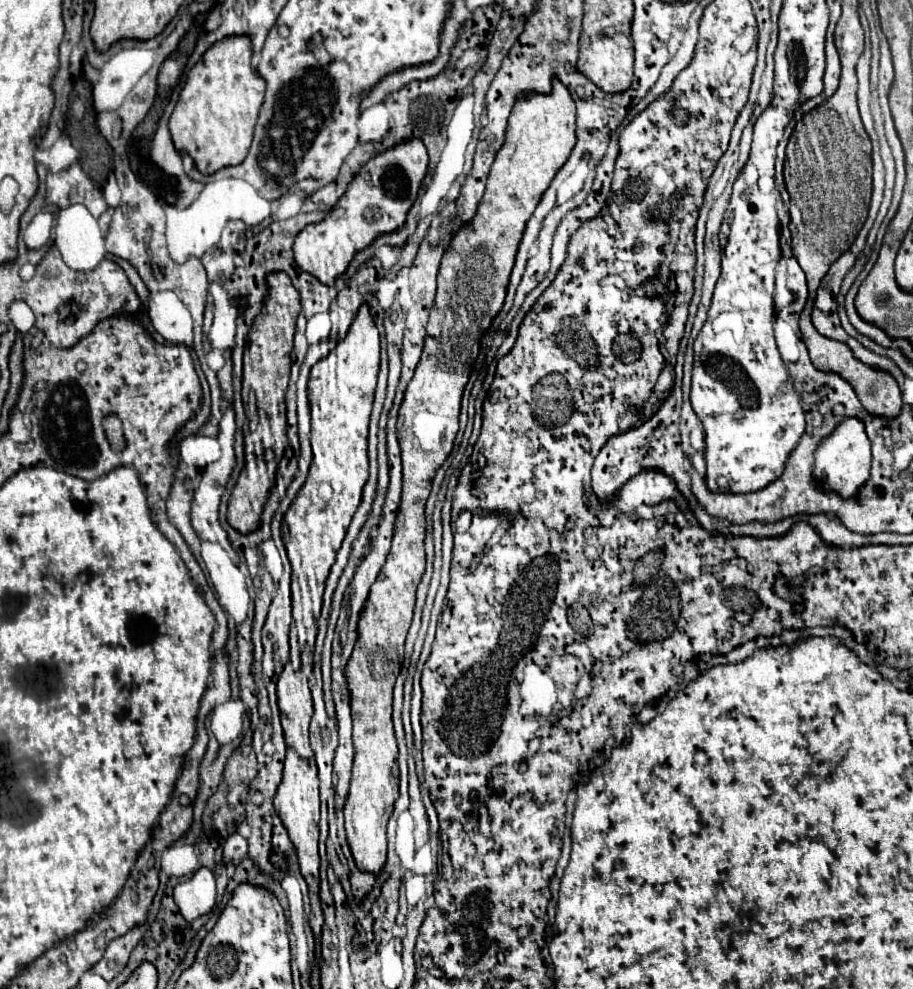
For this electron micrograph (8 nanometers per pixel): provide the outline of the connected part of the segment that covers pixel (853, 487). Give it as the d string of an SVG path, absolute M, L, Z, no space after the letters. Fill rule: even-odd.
M849 416L843 418L837 428L819 442L815 450L815 478L825 482L827 490L837 490L841 498L851 498L867 482L871 468L871 442L865 434L863 420Z

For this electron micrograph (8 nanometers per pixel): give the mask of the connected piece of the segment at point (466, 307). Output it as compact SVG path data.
M553 78L549 94L531 92L515 100L507 120L505 142L489 170L487 188L477 214L453 234L443 254L425 348L399 408L397 440L403 460L403 496L395 518L391 550L363 604L357 622L357 642L345 666L355 746L351 786L343 806L345 830L355 864L371 874L377 874L387 860L385 828L393 812L393 802L399 796L391 702L393 684L403 660L405 636L413 618L415 590L425 572L425 500L431 492L431 480L437 468L453 450L463 388L469 380L473 360L479 354L481 324L485 334L499 314L525 222L557 170L567 162L575 140L575 102L559 78Z

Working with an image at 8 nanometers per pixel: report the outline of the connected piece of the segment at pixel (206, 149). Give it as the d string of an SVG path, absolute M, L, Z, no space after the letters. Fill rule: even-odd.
M249 36L217 40L189 70L179 102L171 114L169 130L179 152L191 154L203 174L245 160L253 140L253 128L265 96L265 80L251 68Z

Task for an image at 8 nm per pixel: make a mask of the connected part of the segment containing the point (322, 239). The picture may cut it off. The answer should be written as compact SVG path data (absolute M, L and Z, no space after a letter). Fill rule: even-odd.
M421 138L403 140L365 162L337 202L337 208L343 208L343 216L327 214L321 222L307 224L295 236L293 258L297 266L331 286L333 280L347 270L357 250L369 246L375 236L403 226L405 214L409 212L421 188L427 164L429 158Z

